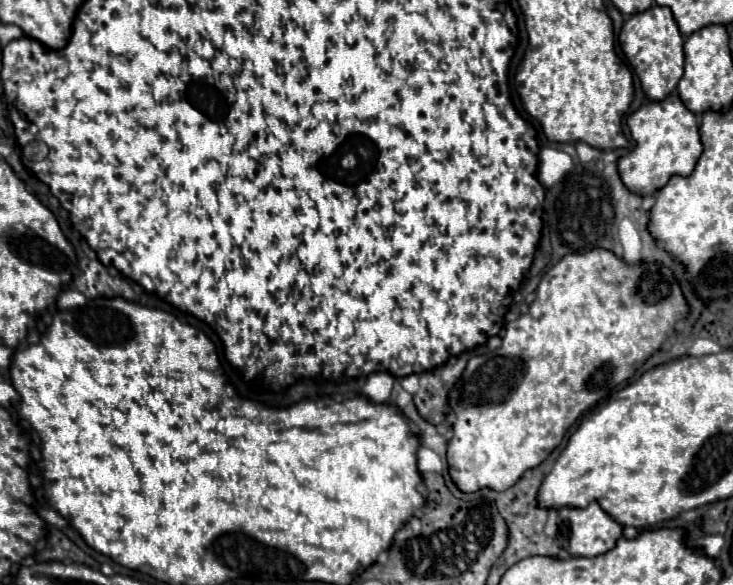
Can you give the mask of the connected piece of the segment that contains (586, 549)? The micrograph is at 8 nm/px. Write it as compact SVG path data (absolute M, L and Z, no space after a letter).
M597 502L589 504L587 508L571 508L565 506L559 510L557 522L557 542L565 548L571 556L599 556L615 548L617 540L623 536L623 526L615 522Z

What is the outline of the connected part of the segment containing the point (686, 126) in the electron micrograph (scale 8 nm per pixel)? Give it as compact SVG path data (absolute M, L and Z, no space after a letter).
M671 92L665 100L643 104L627 118L627 126L637 142L637 148L619 160L619 172L627 188L633 188L633 192L641 192L643 196L655 194L671 176L689 176L693 172L703 152L703 144L697 116L685 108L677 92Z

